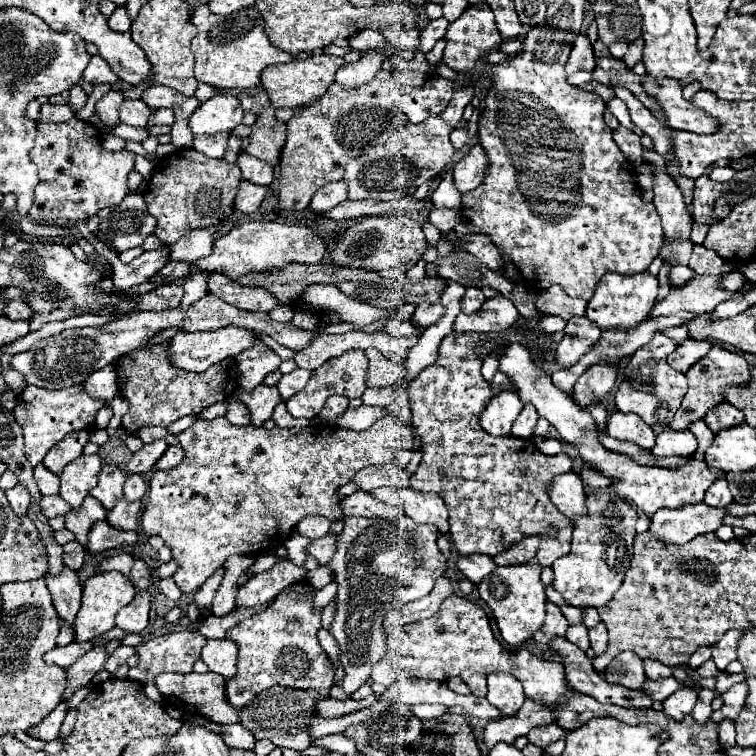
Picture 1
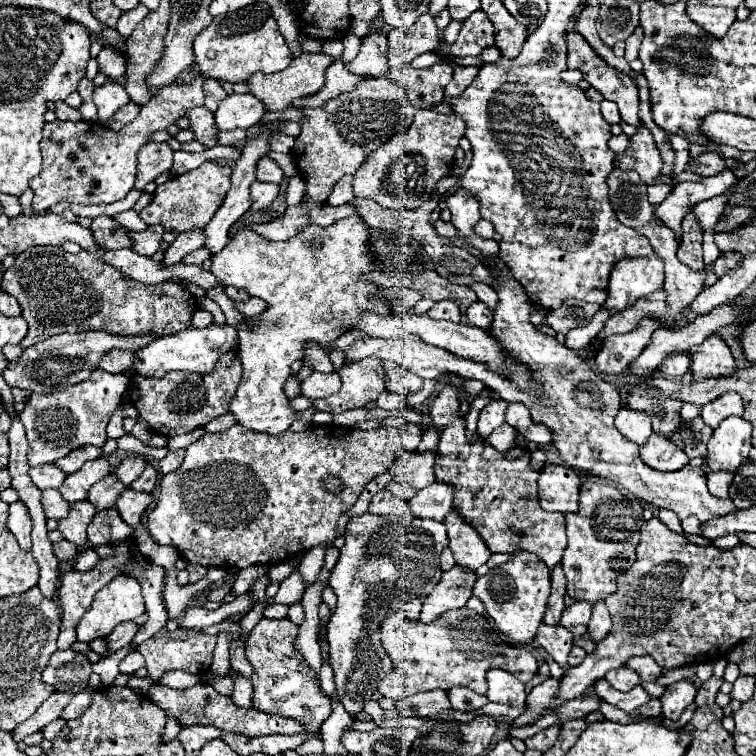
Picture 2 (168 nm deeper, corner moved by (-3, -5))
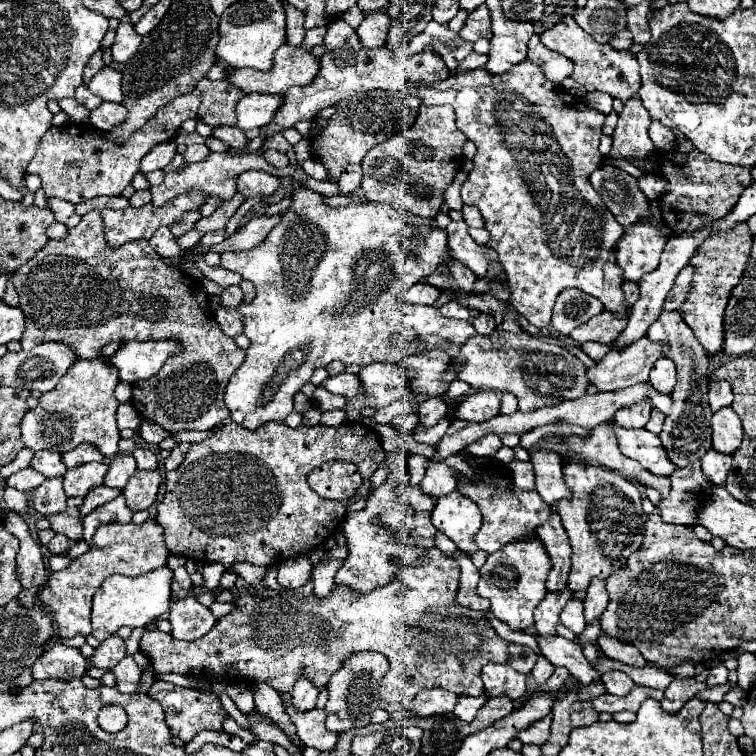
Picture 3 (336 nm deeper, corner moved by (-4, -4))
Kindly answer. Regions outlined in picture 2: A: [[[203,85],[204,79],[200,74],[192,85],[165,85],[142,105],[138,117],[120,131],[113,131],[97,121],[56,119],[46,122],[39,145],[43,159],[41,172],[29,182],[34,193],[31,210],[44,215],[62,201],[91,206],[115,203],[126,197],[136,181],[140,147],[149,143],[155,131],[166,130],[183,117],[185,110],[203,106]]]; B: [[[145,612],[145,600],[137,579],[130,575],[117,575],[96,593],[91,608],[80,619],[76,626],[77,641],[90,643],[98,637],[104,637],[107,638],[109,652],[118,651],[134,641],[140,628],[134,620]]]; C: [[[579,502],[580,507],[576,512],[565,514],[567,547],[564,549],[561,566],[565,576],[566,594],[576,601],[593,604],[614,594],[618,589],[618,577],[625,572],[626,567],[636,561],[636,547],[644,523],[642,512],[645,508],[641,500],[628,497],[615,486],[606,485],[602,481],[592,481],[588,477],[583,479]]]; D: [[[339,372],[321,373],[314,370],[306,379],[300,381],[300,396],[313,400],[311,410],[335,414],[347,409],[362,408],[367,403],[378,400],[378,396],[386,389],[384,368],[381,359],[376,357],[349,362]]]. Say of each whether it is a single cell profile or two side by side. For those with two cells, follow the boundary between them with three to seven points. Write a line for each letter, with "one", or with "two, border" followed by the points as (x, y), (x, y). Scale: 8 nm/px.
A: one
B: two, border (133, 620), (120, 622), (109, 633), (108, 637)
C: one
D: two, border (339, 373), (340, 387), (337, 391), (313, 400)

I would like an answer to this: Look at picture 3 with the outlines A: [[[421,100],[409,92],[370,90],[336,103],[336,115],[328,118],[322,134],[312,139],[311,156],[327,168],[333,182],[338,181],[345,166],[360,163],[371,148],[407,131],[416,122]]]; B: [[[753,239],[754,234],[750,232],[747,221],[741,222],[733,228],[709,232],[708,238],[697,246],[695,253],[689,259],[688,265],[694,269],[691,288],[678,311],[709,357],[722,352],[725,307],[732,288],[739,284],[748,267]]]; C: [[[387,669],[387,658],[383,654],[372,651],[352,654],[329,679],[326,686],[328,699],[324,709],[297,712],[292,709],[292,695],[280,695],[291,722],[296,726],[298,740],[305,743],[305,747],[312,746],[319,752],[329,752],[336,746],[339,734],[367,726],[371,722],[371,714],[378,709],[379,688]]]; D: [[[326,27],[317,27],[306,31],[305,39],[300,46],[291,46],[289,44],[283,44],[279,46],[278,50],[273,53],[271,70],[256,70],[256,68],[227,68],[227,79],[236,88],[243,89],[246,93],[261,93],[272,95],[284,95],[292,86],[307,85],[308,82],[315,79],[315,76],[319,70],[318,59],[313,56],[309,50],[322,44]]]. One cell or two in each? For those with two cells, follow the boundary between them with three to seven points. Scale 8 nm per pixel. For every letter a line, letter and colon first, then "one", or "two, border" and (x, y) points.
A: one
B: one
C: two, border (324, 709), (325, 727), (329, 731), (338, 734)
D: one

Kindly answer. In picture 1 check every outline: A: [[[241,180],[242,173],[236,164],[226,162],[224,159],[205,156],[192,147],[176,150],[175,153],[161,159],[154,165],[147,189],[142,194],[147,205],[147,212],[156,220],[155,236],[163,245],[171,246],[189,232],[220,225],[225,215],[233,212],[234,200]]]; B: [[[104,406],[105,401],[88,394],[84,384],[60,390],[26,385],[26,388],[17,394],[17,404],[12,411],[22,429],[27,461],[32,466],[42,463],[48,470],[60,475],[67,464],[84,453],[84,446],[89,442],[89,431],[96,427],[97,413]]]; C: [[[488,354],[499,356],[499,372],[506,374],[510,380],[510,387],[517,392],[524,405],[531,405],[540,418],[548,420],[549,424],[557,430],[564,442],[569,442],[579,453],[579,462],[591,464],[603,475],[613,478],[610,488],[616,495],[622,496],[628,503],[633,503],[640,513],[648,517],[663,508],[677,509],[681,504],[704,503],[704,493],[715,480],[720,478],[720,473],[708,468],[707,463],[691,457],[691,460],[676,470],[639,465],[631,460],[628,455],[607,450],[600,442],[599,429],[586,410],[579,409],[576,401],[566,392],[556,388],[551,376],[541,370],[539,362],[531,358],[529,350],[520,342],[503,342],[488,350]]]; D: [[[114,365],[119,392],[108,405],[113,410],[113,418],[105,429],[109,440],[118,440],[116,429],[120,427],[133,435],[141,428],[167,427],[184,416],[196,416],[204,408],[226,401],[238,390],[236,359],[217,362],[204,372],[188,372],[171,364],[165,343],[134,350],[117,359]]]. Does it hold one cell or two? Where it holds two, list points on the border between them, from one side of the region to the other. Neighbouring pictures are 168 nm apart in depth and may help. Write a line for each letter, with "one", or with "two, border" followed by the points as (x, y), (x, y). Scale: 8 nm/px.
A: one
B: two, border (88, 431), (75, 431), (68, 434), (45, 454), (41, 460), (42, 462)
C: one
D: two, border (118, 392), (128, 401), (129, 405), (121, 417), (121, 426)

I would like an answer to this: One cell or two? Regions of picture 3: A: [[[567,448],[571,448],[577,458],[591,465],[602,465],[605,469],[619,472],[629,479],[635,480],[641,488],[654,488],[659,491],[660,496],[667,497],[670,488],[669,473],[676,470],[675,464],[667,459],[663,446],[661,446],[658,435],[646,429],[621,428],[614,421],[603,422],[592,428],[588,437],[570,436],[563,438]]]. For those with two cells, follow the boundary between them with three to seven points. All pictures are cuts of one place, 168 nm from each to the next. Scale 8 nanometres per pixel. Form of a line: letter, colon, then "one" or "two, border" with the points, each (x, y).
A: two, border (610, 422), (609, 427), (618, 448), (625, 455), (652, 474), (667, 477)

